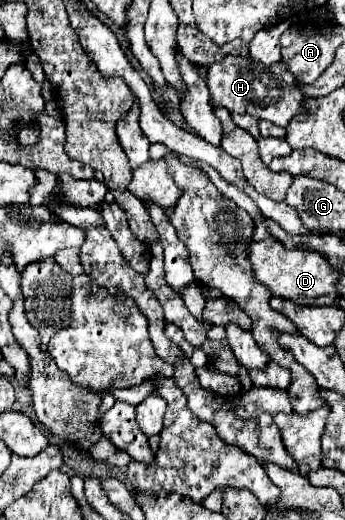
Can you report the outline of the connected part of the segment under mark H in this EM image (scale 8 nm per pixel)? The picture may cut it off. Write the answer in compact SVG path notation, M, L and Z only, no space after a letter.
M225 56L221 62L211 64L207 70L207 86L211 92L211 106L223 106L231 114L249 114L257 120L269 120L283 128L295 114L305 110L305 96L297 86L287 86L267 66L243 56Z

